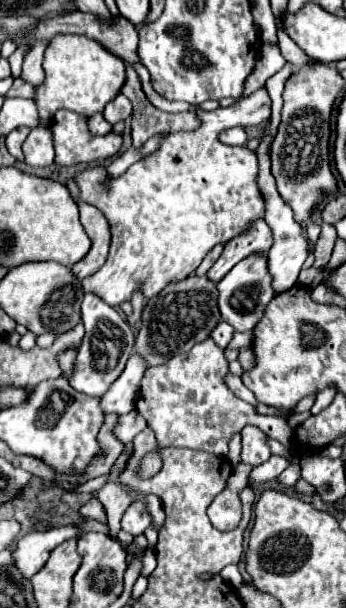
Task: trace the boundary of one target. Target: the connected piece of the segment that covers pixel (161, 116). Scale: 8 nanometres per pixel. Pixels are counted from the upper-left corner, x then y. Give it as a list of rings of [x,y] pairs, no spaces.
[[[126,69],[128,77],[122,87],[122,93],[132,101],[132,145],[142,147],[152,135],[174,133],[174,131],[192,131],[198,129],[200,121],[194,111],[188,113],[164,113],[156,109],[140,87],[140,79],[134,69]]]

